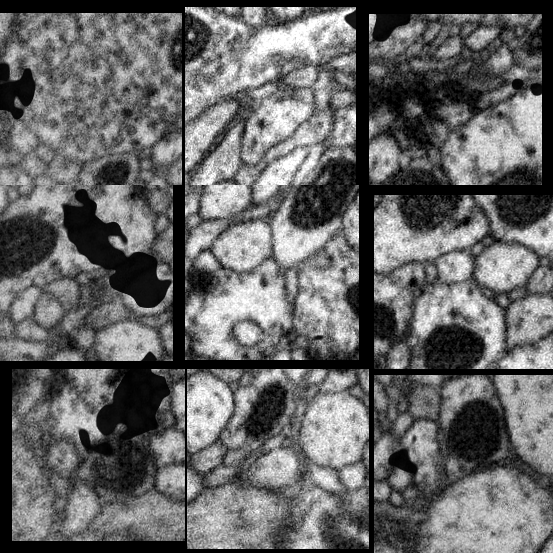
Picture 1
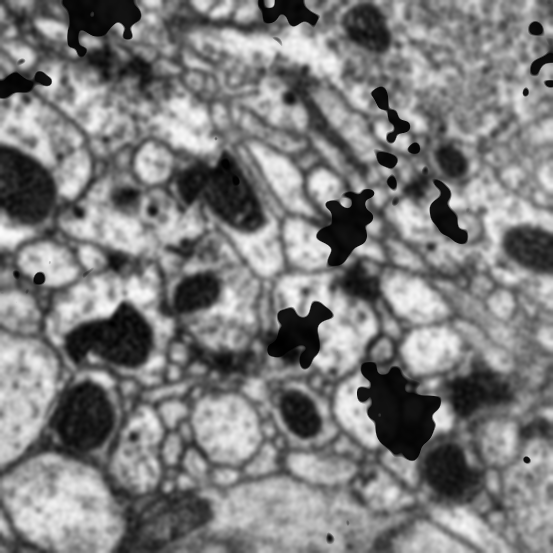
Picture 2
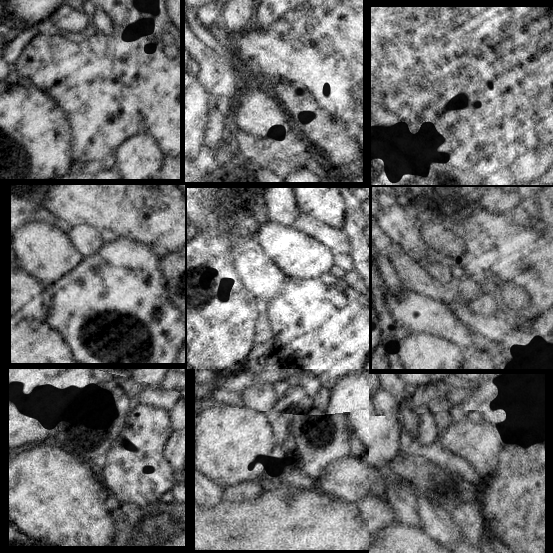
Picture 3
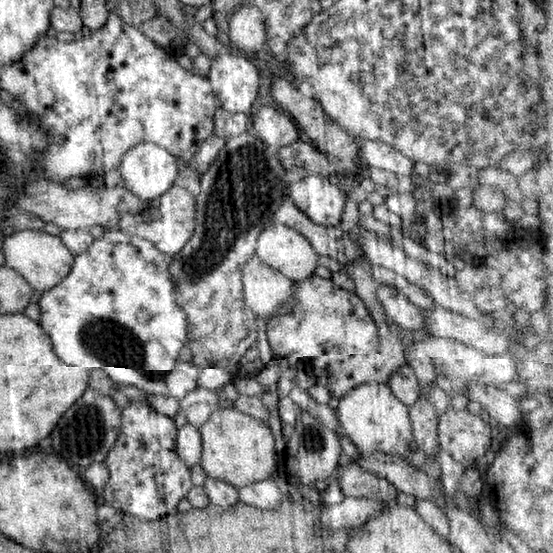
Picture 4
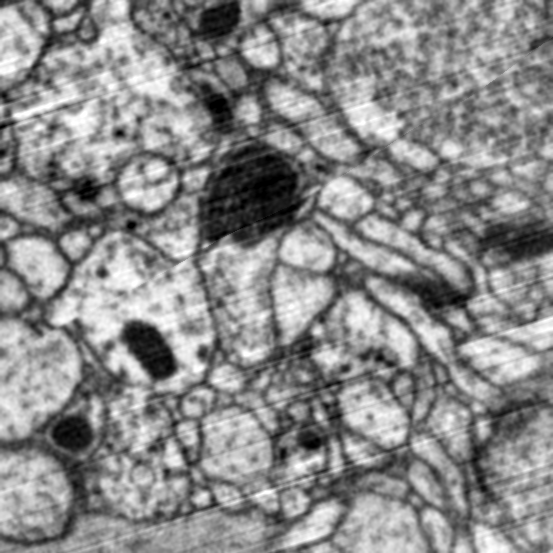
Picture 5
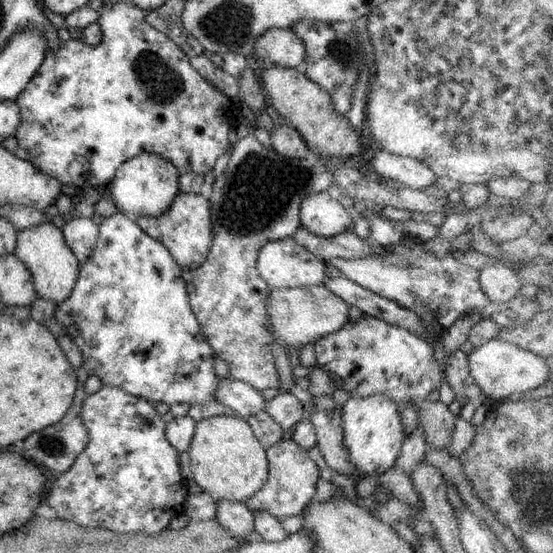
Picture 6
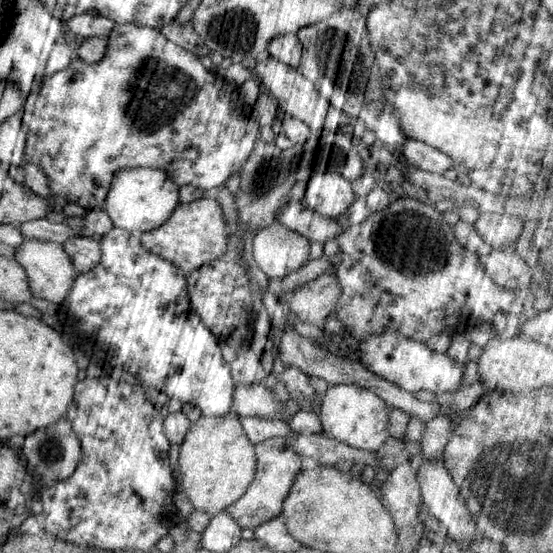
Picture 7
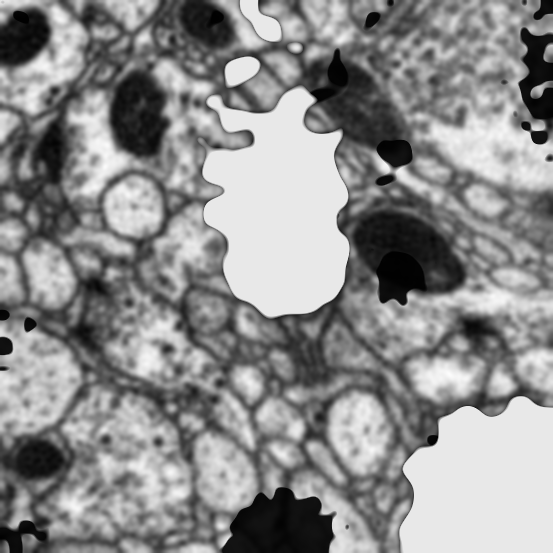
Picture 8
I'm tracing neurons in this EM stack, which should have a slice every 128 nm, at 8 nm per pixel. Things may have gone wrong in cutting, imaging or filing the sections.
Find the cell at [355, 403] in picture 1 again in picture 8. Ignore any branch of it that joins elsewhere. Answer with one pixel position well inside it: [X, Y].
[226, 477]

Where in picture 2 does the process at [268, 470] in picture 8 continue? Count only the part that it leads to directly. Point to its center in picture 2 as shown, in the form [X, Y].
[303, 415]

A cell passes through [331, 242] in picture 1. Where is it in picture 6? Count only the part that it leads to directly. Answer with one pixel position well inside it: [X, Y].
[259, 197]

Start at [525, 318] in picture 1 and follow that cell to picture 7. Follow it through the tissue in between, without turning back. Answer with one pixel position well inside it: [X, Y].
[3, 277]

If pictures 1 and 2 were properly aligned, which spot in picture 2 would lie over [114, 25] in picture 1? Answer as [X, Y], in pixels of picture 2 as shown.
[441, 3]

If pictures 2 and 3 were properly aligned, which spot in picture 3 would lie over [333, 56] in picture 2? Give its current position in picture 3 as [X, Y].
[309, 58]

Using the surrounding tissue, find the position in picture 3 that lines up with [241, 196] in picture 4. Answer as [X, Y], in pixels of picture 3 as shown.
[241, 203]

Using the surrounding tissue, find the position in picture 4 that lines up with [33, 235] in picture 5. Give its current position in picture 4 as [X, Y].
[29, 228]

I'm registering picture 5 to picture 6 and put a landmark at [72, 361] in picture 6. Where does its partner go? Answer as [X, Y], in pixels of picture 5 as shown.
[79, 346]

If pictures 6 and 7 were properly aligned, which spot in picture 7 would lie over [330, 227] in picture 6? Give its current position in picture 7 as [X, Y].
[336, 202]

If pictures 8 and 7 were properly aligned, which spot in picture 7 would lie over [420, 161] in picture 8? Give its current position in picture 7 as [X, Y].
[427, 146]

